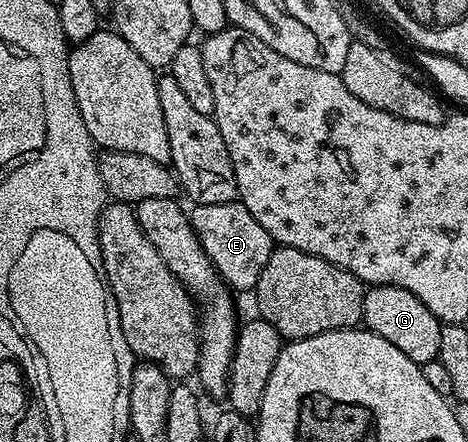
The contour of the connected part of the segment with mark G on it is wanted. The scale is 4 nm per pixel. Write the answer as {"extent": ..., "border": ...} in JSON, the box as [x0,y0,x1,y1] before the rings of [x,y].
{"extent":[362,286,442,364],"border":[[[397,286],[365,289],[362,322],[367,329],[382,336],[382,340],[390,340],[390,344],[394,344],[394,348],[399,348],[404,355],[410,356],[410,360],[421,364],[437,361],[438,336],[442,324],[436,319],[434,312],[430,312],[430,308],[426,308],[426,304],[422,304],[418,296],[414,296],[414,292]]]}

